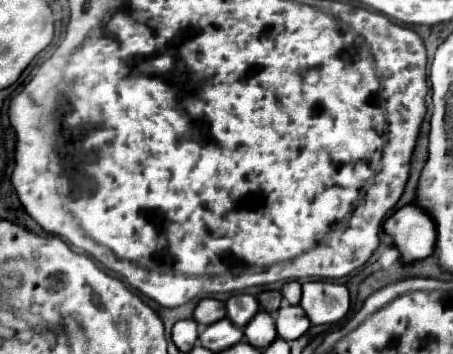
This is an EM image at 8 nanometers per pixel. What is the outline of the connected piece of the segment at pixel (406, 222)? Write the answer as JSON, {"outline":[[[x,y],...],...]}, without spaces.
{"outline":[[[415,204],[393,212],[383,224],[383,232],[393,238],[393,246],[401,254],[401,264],[411,264],[433,254],[435,224]]]}

